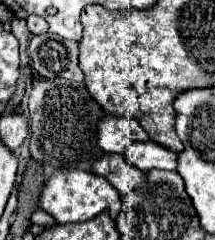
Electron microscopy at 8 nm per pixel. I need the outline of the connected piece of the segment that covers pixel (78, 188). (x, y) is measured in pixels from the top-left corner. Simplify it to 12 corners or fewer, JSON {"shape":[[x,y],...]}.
{"shape":[[80,169],[52,173],[40,207],[56,223],[82,223],[108,209],[122,195]]}

